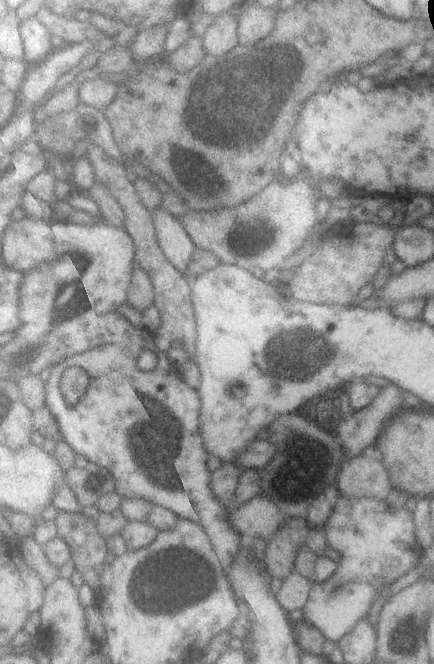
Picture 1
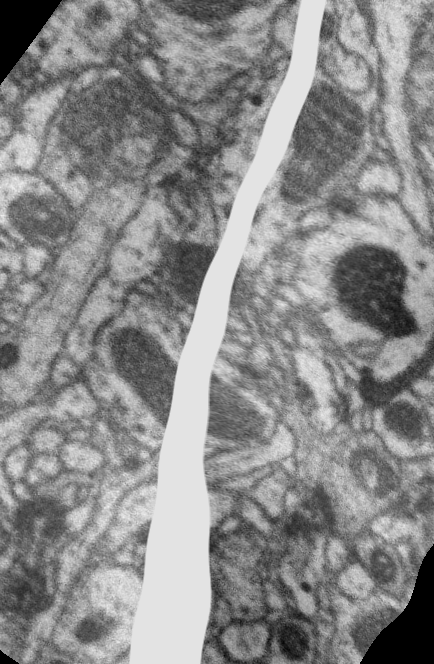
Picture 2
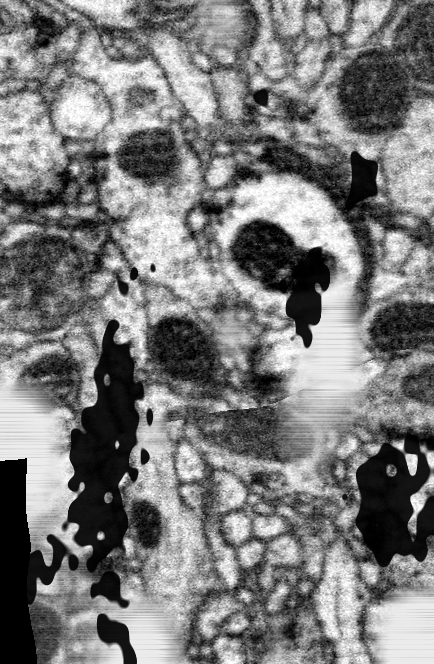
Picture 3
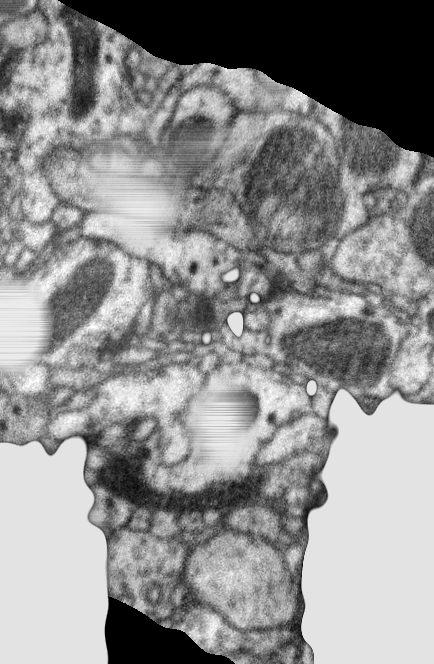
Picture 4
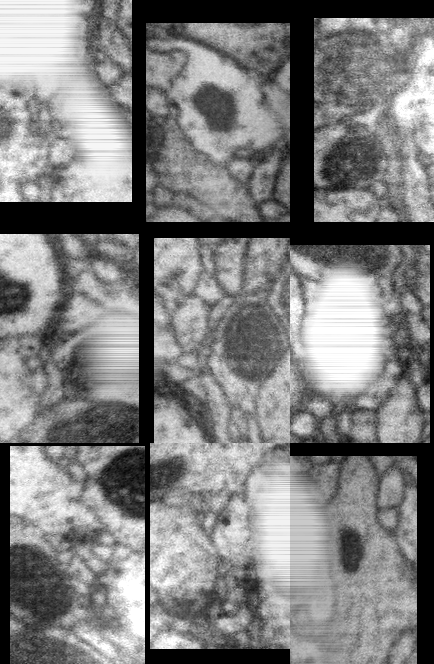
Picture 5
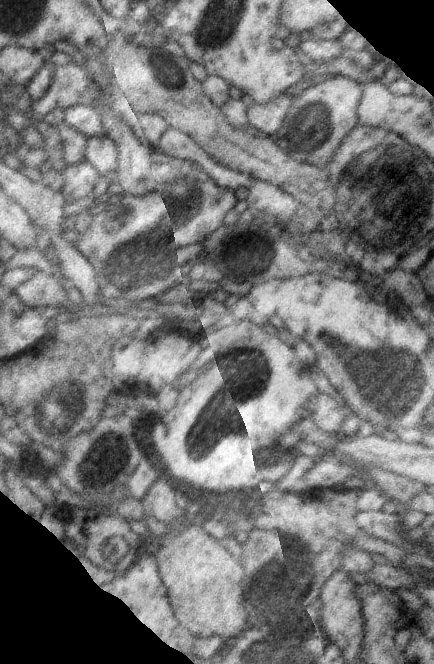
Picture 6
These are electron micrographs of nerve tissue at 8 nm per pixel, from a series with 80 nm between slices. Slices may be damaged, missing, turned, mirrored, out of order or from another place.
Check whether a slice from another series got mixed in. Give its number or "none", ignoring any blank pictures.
1

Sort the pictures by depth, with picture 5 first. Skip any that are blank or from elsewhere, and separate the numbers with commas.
5, 3, 6, 2, 4

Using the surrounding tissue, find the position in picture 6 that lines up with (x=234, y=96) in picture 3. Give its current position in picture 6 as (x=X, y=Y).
(x=377, y=476)

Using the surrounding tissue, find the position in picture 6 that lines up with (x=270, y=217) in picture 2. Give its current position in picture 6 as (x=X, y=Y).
(x=302, y=316)

